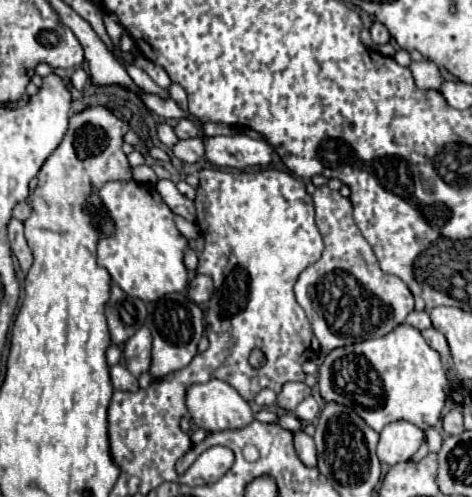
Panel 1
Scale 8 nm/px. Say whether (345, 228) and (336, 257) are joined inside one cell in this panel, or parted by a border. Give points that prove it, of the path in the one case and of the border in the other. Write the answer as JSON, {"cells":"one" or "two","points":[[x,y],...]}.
{"cells":"one","points":[[337,242]]}

